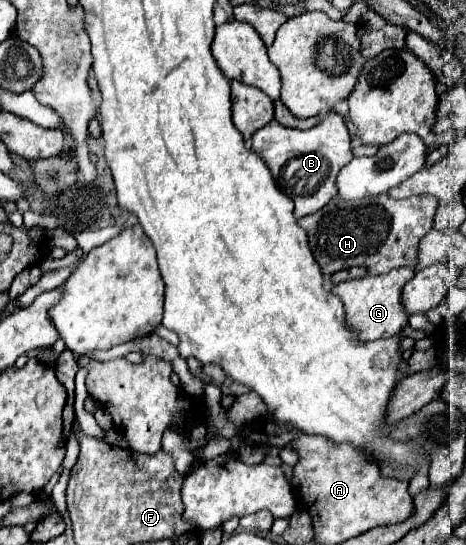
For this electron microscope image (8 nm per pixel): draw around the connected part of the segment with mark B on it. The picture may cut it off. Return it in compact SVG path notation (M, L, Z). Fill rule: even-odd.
M335 110L321 114L321 122L309 130L287 128L277 120L271 120L269 126L263 126L251 136L251 142L253 150L261 154L269 166L277 188L295 202L295 218L321 210L337 194L335 178L339 170L353 160L345 118Z

